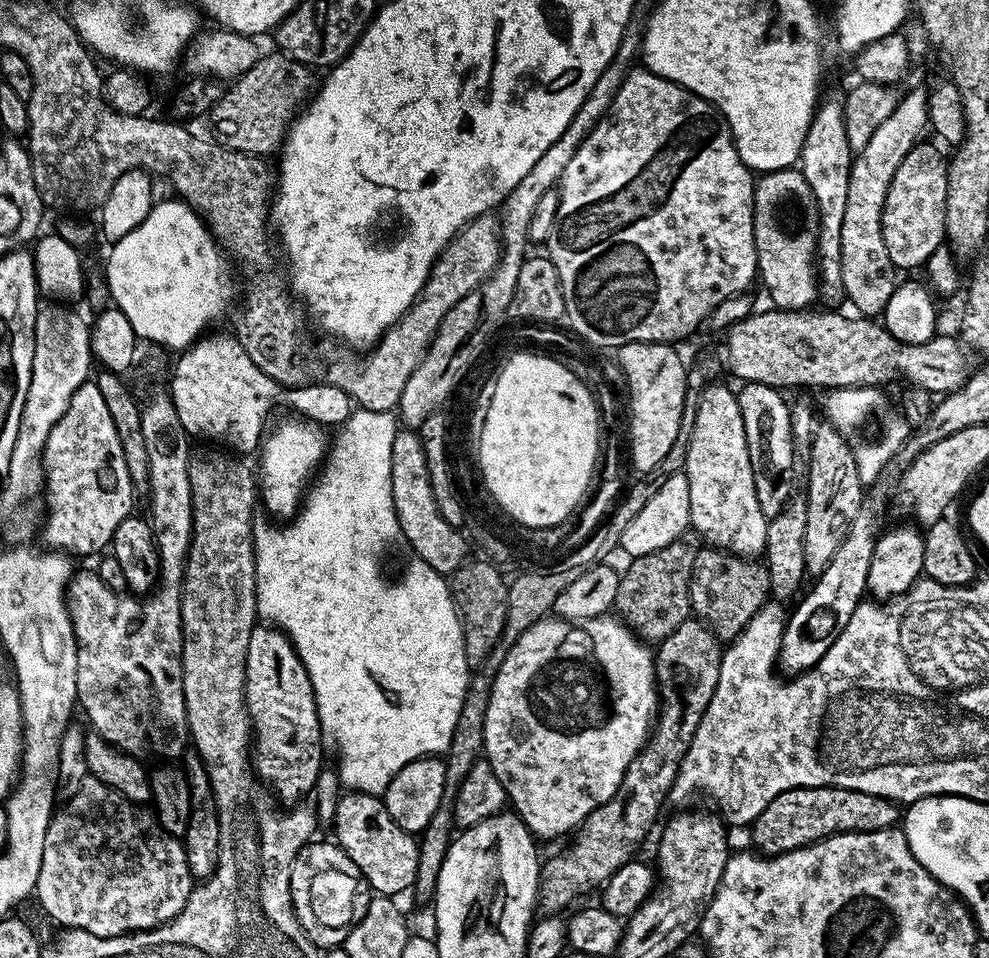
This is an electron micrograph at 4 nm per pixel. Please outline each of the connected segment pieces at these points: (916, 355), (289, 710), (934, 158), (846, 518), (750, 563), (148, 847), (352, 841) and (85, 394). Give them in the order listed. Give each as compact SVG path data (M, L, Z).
M769 308L764 312L754 312L742 323L735 323L727 329L726 354L727 369L743 383L768 385L771 388L834 388L881 387L904 376L909 385L926 389L934 396L942 396L959 390L969 375L967 351L955 336L937 334L924 343L902 343L885 330L875 319L861 316L846 316L836 310L816 312L817 310L786 311Z
M267 622L257 623L246 646L244 701L252 719L254 747L250 760L255 775L271 789L277 801L285 800L288 806L303 801L300 799L315 789L324 760L316 695L292 639Z
M917 143L916 147L902 158L894 182L886 194L886 206L882 210L882 238L886 242L886 254L897 270L927 265L929 258L945 243L946 237L946 192L948 190L948 160L932 144Z
M831 422L816 425L814 442L810 458L806 461L808 468L808 489L806 495L806 562L808 572L819 574L832 561L838 546L848 536L850 526L860 509L860 501L866 495L865 485L860 483L856 454L853 445L848 445L845 433Z
M711 546L701 547L698 558L694 558L694 570L690 574L690 602L692 611L699 619L703 620L708 628L716 635L717 641L731 642L762 610L762 606L769 603L770 574L767 567L759 559L746 556L735 556L733 552L725 552L723 548L713 548Z
M88 775L82 782L82 786L78 786L78 794L63 801L53 811L52 821L46 830L46 847L42 850L42 870L38 870L34 900L40 903L41 910L54 923L61 924L59 926L61 929L77 928L78 930L86 930L95 936L126 936L130 932L143 932L149 928L159 928L160 925L173 920L186 906L194 887L194 877L192 871L188 869L184 845L177 837L161 828L159 820L151 811L143 812L144 810L141 805L133 804L132 801L115 792L110 786L106 786Z
M345 791L341 795L340 801L336 803L336 819L334 821L336 827L335 843L354 862L354 866L358 866L363 883L368 884L373 889L373 893L382 896L399 897L399 892L404 892L413 887L416 883L416 875L418 874L418 840L413 833L402 830L402 826L398 826L398 822L394 822L394 818L390 818L390 814L384 808L383 799L379 795L371 792L353 792Z
M86 382L78 386L78 390L74 390L74 398L70 398L66 414L58 418L54 430L50 430L50 438L46 438L42 463L42 504L43 507L44 504L48 507L48 517L44 520L43 543L49 549L71 554L76 558L92 555L95 557L103 553L112 543L114 530L118 530L118 526L127 516L133 515L134 489L130 474L126 470L126 458L122 458L122 442L118 442L118 430L114 430L110 410L106 407L106 401L102 399L96 383Z

